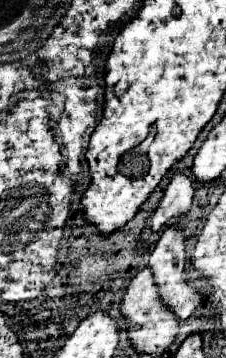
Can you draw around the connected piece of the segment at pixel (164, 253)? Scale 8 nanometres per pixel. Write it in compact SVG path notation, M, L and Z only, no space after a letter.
M168 226L162 232L154 252L150 254L150 264L148 266L154 272L154 278L156 278L156 284L160 288L162 300L174 310L174 314L180 320L186 320L194 312L194 308L202 304L202 294L196 288L192 288L190 280L186 280L186 268L184 268L186 266L186 236L178 226Z

